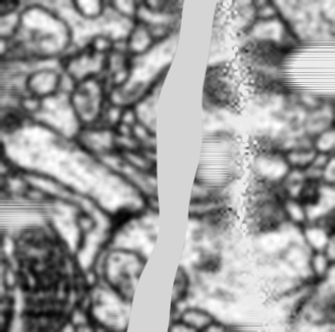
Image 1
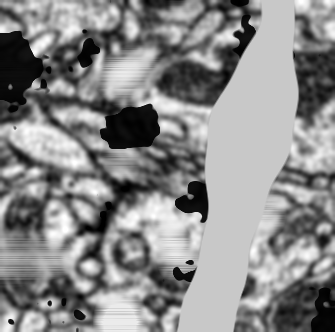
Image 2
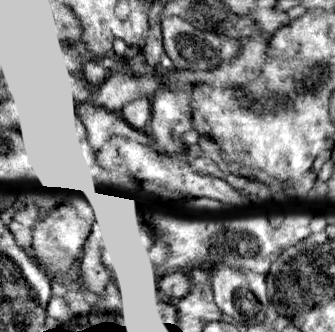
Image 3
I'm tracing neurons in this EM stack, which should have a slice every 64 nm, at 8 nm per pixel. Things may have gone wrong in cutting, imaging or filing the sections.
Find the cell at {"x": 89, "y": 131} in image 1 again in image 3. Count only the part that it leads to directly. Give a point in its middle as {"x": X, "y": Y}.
{"x": 100, "y": 125}

